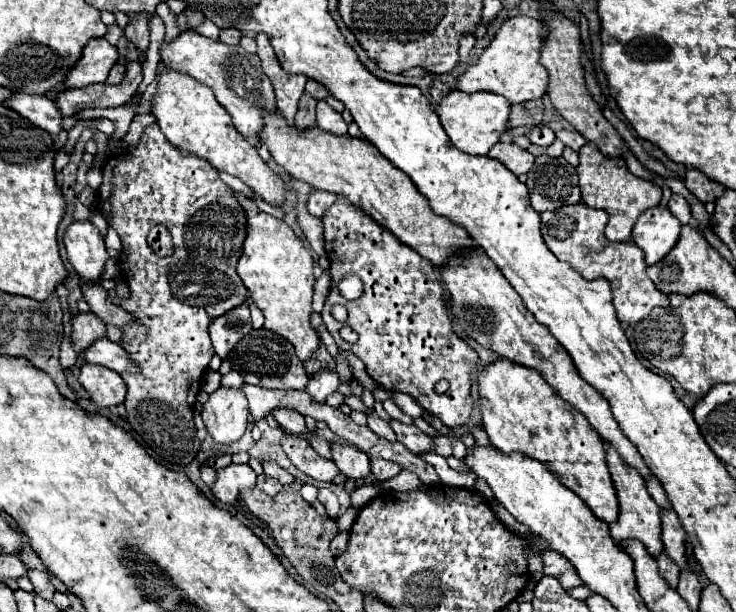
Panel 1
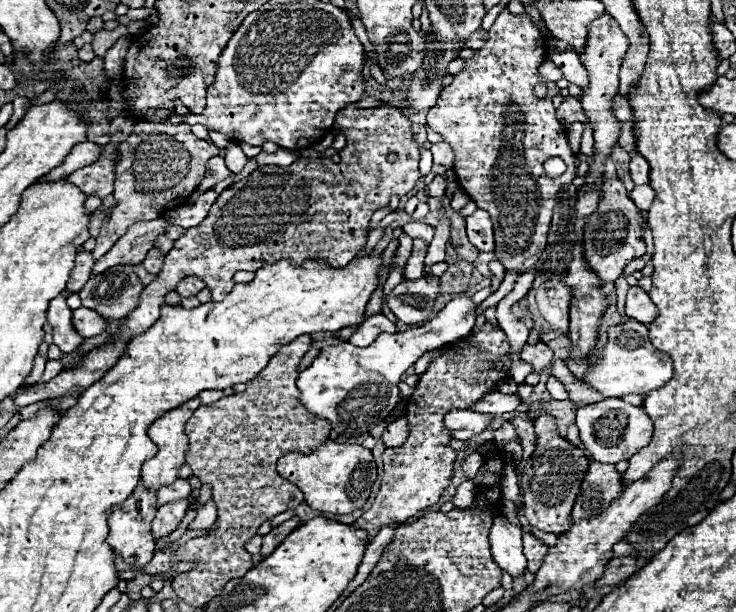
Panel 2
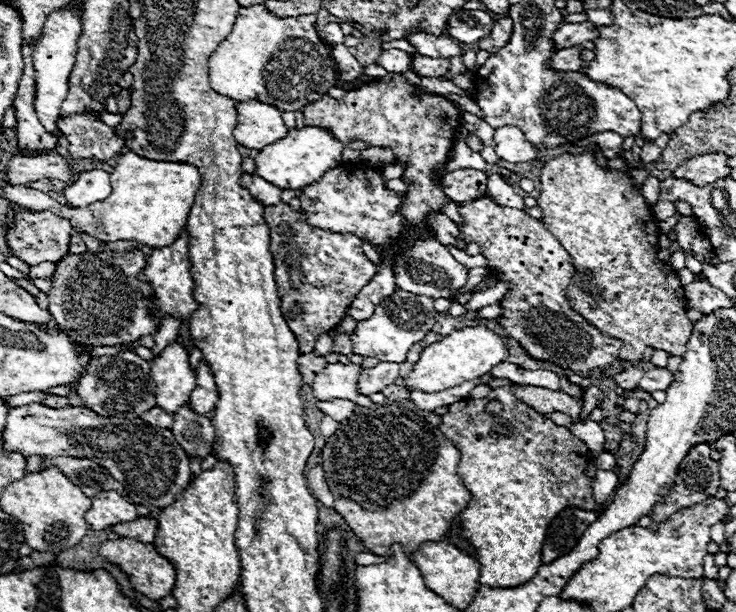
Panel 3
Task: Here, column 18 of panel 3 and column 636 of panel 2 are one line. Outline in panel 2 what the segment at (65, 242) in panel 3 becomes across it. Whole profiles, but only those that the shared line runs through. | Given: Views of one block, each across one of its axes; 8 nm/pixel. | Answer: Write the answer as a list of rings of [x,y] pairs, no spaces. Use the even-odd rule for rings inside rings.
[[[604,180],[602,192],[604,192],[602,204],[598,204],[598,210],[586,222],[584,246],[586,246],[588,264],[600,276],[602,284],[606,284],[620,278],[624,268],[632,260],[644,256],[646,244],[644,244],[644,226],[642,226],[644,218],[640,210],[634,206],[634,202],[628,198],[624,184],[620,180]]]

